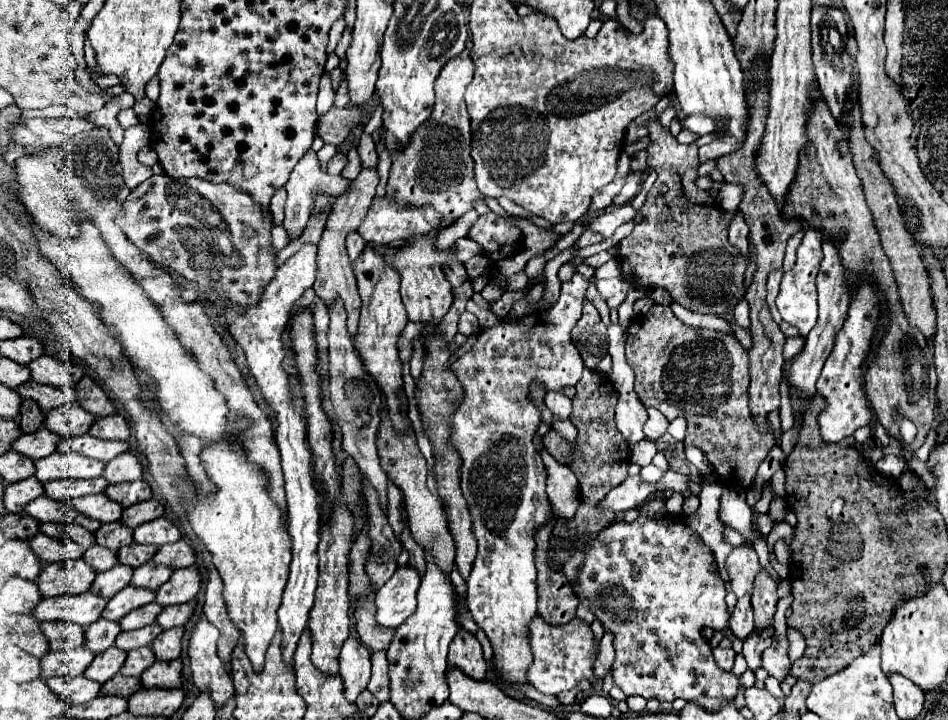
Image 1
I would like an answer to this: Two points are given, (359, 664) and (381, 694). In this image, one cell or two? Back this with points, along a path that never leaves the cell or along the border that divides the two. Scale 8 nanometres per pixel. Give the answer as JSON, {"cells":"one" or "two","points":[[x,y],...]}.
{"cells":"two","points":[[367,689],[369,680],[371,679],[372,651]]}

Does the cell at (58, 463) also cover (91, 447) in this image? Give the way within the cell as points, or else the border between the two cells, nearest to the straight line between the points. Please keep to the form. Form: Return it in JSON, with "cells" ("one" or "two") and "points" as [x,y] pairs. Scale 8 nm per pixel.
{"cells":"two","points":[[56,451],[62,452],[63,454],[66,454],[67,452],[74,452],[78,455],[86,456],[87,458],[100,460],[101,462],[106,463]]}

